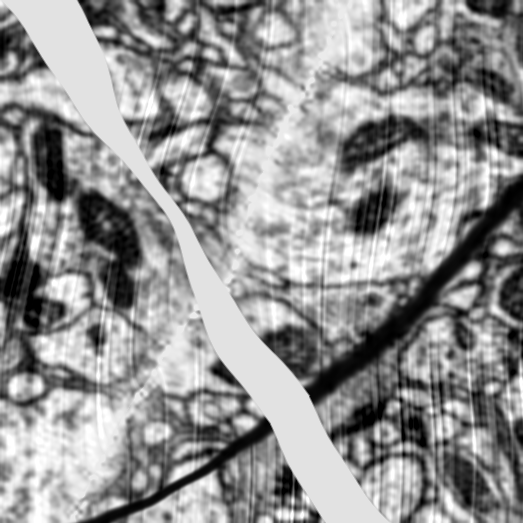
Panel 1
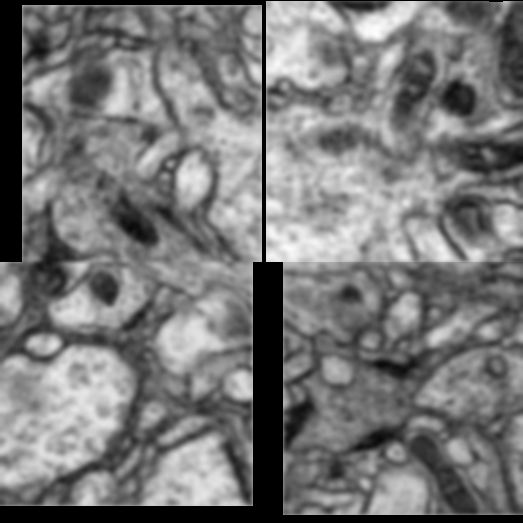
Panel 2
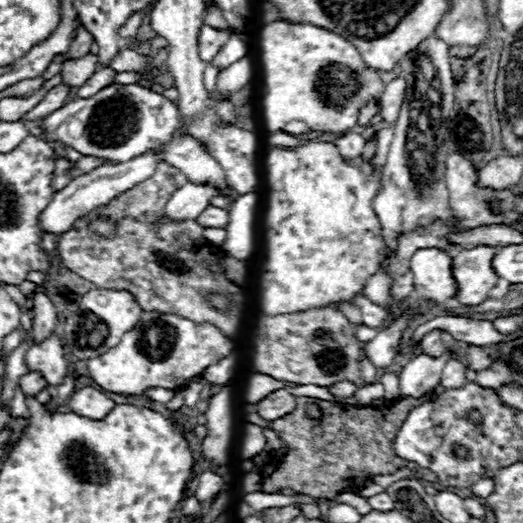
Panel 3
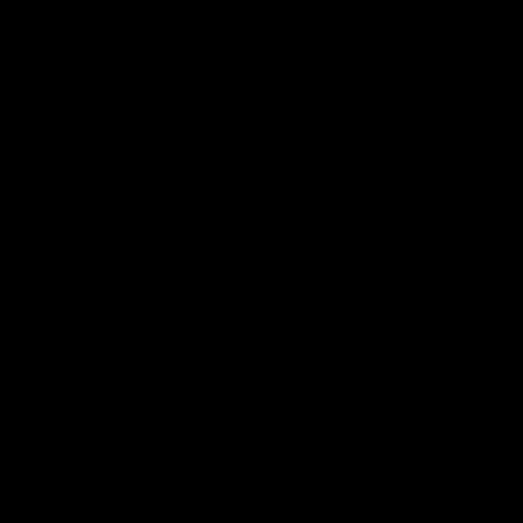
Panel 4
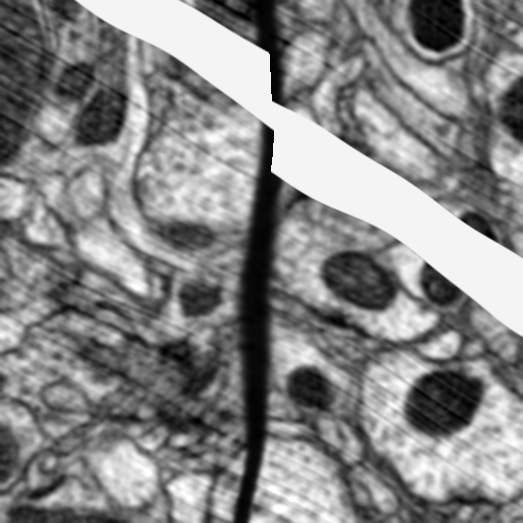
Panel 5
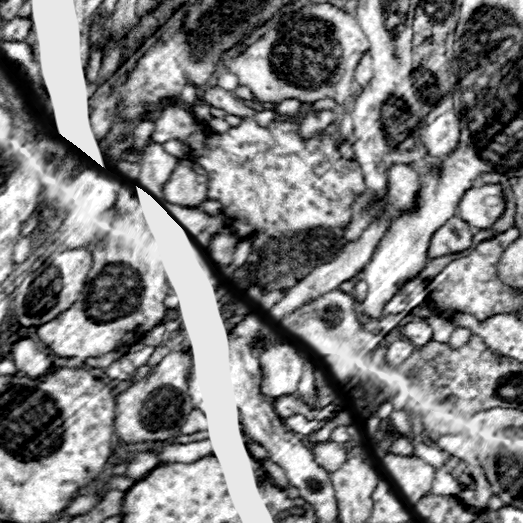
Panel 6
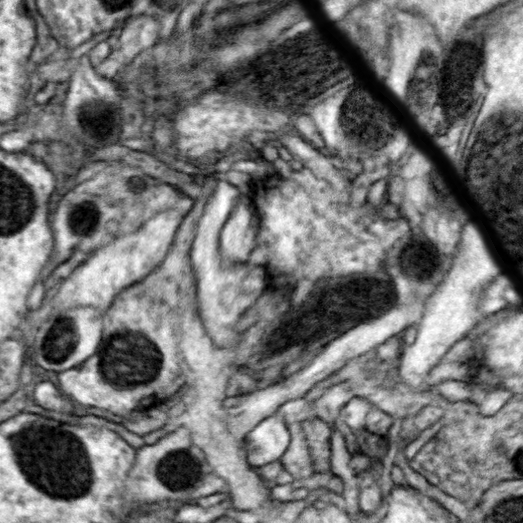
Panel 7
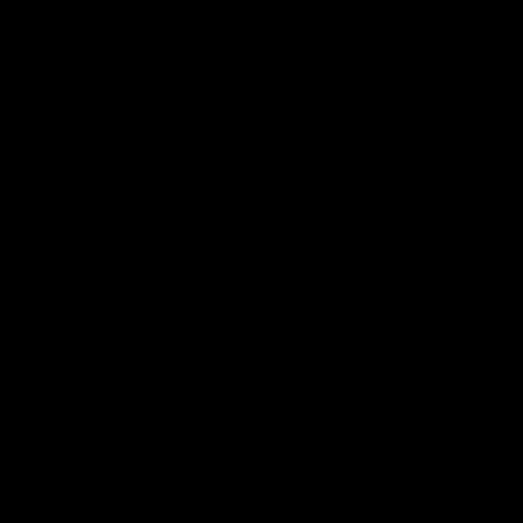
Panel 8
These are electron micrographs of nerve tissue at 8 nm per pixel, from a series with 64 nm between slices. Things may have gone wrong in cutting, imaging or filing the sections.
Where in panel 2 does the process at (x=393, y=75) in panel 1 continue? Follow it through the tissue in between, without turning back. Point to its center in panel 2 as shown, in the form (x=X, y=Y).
(x=341, y=101)

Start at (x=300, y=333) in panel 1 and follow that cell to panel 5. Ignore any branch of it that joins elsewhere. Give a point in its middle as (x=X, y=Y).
(x=313, y=382)

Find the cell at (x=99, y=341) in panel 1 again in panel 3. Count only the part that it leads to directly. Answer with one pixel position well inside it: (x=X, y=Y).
(x=184, y=347)

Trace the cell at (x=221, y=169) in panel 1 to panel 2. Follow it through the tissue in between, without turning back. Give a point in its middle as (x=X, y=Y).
(x=192, y=182)

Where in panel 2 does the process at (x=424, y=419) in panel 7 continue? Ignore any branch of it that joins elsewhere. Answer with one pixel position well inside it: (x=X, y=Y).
(x=458, y=326)

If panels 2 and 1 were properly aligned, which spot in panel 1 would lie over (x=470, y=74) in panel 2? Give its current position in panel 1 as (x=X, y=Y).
(x=493, y=61)

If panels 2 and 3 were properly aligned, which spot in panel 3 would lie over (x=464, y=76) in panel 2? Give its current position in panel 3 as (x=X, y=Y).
(x=471, y=102)

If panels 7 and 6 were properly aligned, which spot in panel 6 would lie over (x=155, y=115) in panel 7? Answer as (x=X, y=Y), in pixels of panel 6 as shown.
(x=99, y=77)

